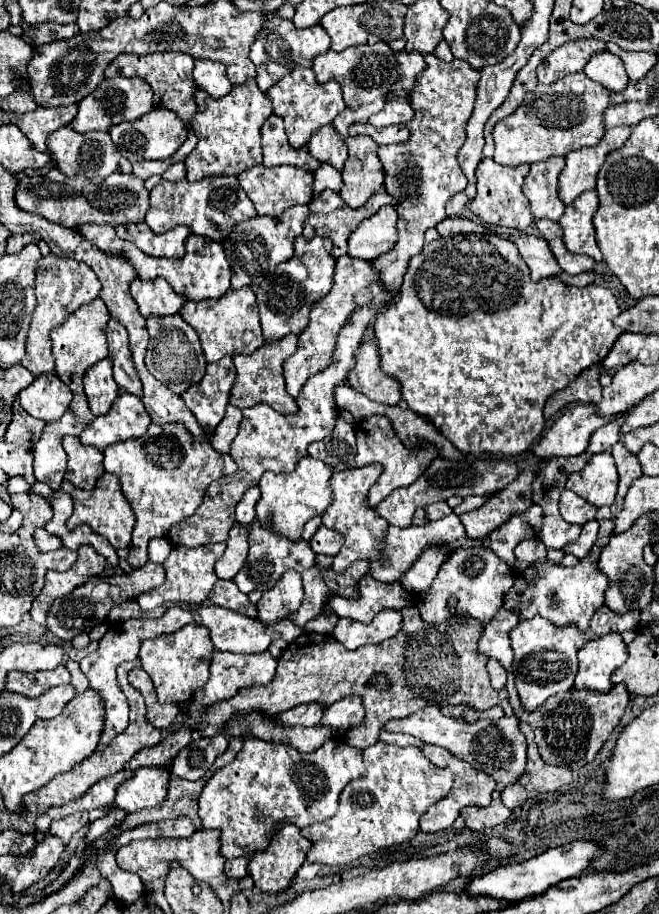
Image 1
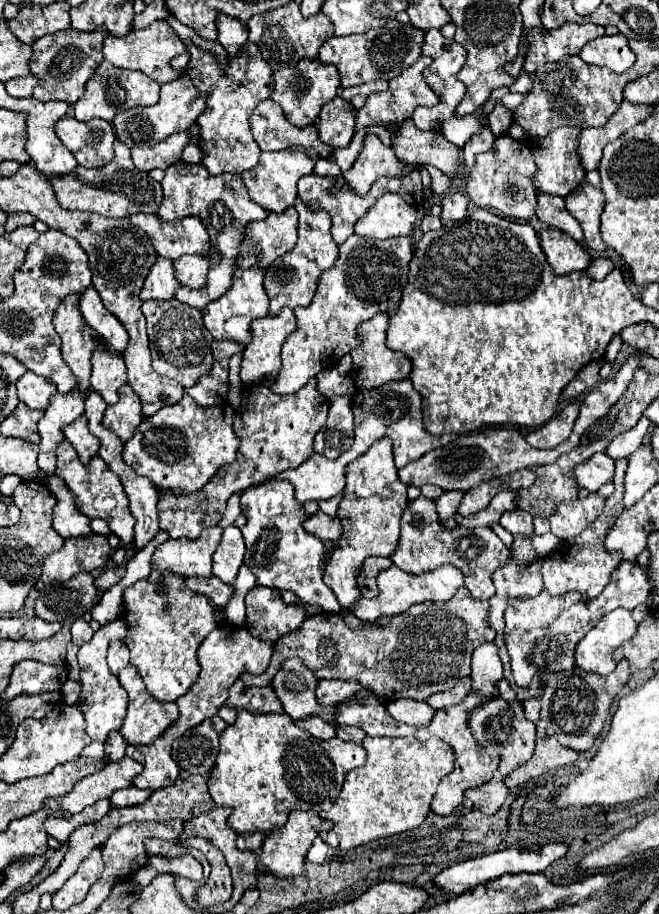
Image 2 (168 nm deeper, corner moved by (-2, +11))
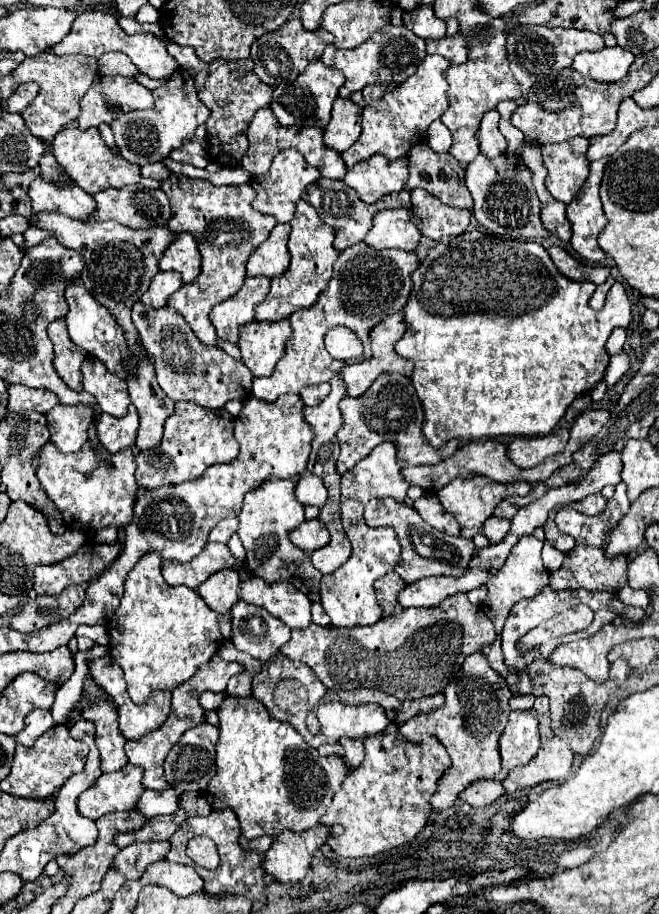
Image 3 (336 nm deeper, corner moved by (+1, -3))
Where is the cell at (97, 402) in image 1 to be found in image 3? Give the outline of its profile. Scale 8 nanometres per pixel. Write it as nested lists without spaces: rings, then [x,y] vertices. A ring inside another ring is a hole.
[[[89,358],[81,366],[83,390],[95,396],[99,408],[115,418],[125,416],[129,402],[127,384],[113,376],[97,358]]]

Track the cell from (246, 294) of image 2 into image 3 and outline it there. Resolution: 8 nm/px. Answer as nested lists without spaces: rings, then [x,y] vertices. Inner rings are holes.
[[[255,276],[245,278],[243,288],[225,302],[219,302],[211,312],[211,322],[217,328],[217,336],[237,344],[239,340],[239,326],[253,322],[255,306],[267,296],[269,292],[269,278]]]

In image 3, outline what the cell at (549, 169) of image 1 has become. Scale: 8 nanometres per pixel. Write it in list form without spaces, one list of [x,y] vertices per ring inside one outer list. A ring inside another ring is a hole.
[[[575,138],[565,140],[561,144],[545,144],[541,146],[543,162],[549,170],[549,176],[545,180],[547,190],[557,200],[569,204],[581,190],[581,186],[587,180],[589,174],[589,160],[587,160],[587,148],[589,140]]]

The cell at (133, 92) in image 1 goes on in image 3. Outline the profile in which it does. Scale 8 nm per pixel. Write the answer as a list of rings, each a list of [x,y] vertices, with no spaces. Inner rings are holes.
[[[99,74],[91,88],[87,90],[87,94],[79,100],[81,104],[81,112],[79,112],[79,128],[81,130],[87,130],[91,126],[99,126],[99,124],[111,124],[111,120],[119,118],[121,114],[129,112],[129,110],[143,110],[143,108],[151,108],[153,106],[153,96],[151,96],[151,90],[147,90],[145,86],[141,86],[139,82],[135,80],[127,80],[127,78],[121,78],[121,76],[103,76]]]

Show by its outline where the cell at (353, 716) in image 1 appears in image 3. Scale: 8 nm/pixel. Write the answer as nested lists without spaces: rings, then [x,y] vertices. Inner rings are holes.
[[[479,652],[467,656],[459,676],[451,680],[445,688],[445,704],[431,712],[419,712],[415,718],[407,720],[398,727],[403,736],[407,736],[412,743],[431,740],[441,742],[451,758],[451,766],[445,768],[443,778],[437,784],[435,794],[431,796],[431,804],[435,810],[445,810],[453,806],[459,792],[467,788],[467,784],[493,778],[501,770],[501,756],[499,756],[499,736],[507,726],[507,718],[511,714],[509,698],[511,690],[501,674],[497,674],[487,658]]]

